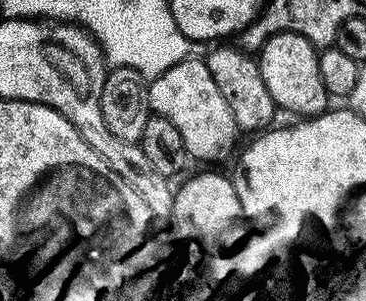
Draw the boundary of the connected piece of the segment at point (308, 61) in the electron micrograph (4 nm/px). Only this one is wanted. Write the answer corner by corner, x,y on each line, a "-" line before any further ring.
280,33
262,46
257,56
260,73
264,77
264,85
268,85
268,93
272,93
275,108
291,111
294,117
313,117
321,115
328,107
328,96
324,89
324,81
320,81
319,52
313,43
296,33

